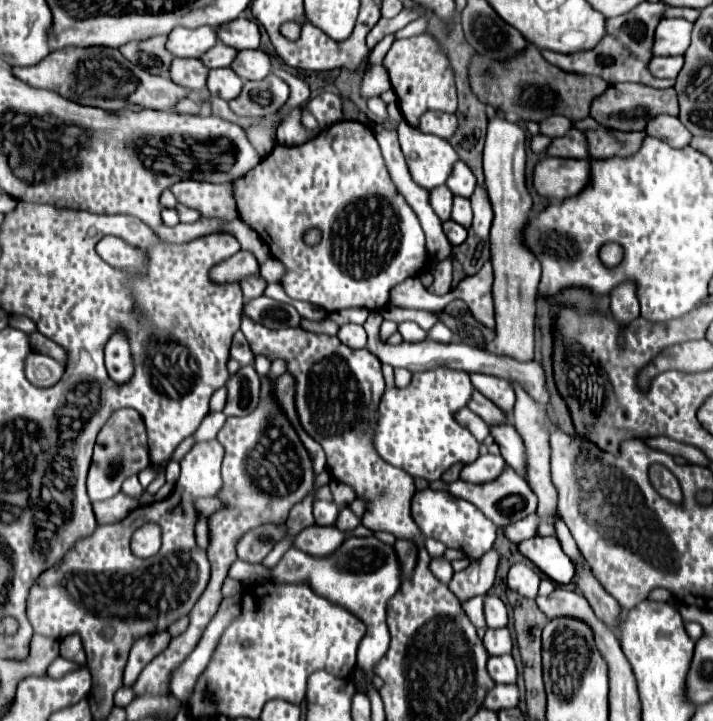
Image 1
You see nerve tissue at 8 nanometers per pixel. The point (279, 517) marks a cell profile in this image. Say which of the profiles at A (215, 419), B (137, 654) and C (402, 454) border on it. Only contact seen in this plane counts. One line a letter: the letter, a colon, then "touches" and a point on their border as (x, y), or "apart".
A: touches (221, 427)
B: touches (150, 662)
C: apart

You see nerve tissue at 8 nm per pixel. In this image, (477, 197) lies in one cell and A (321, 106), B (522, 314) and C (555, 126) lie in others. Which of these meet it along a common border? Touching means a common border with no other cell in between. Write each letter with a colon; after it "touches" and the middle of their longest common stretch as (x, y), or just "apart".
A: apart
B: touches (491, 208)
C: apart

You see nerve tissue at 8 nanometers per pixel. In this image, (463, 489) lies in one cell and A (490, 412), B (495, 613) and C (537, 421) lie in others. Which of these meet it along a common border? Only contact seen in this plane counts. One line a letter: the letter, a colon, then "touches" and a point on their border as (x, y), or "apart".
A: apart
B: apart
C: touches (532, 491)

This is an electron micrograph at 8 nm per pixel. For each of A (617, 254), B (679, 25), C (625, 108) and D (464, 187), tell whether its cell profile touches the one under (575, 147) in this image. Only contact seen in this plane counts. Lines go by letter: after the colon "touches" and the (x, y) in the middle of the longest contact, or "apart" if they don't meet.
A: apart
B: apart
C: apart
D: apart

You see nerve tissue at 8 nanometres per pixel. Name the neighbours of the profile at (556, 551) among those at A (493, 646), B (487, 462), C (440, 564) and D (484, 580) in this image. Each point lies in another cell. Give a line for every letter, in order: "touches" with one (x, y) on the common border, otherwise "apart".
A: apart
B: apart
C: apart
D: apart

